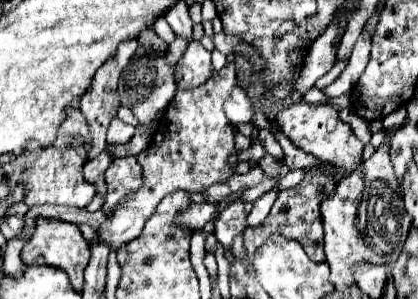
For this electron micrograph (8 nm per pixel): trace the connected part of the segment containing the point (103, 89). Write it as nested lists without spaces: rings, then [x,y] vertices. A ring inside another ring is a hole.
[[[133,38],[131,42],[129,42],[129,40],[121,42],[119,48],[117,48],[115,58],[109,58],[109,60],[97,70],[97,74],[95,74],[95,78],[93,78],[93,86],[91,86],[91,88],[85,92],[85,96],[81,98],[79,110],[81,110],[81,114],[85,116],[87,126],[89,126],[89,132],[91,132],[91,150],[89,150],[89,154],[87,154],[87,160],[91,160],[91,158],[95,158],[97,154],[101,154],[101,152],[105,150],[105,146],[107,146],[107,142],[105,142],[107,126],[109,126],[109,122],[115,118],[117,108],[119,108],[117,80],[119,80],[119,74],[123,72],[123,68],[127,66],[127,62],[131,60],[131,56],[135,54],[135,50],[137,50],[137,38]]]

